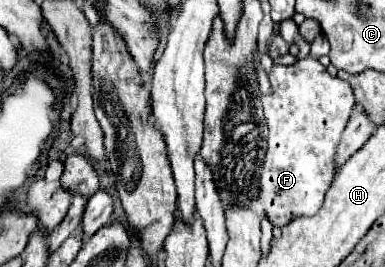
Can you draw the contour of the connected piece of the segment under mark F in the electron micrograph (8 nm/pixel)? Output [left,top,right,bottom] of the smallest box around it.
[260,35,356,227]

